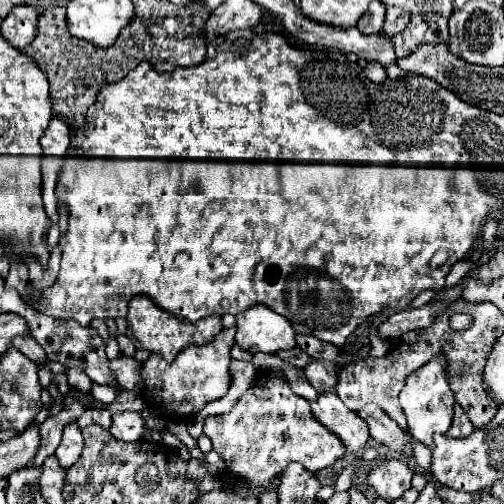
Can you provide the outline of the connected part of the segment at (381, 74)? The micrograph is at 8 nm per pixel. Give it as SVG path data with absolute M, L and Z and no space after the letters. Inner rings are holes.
M367 63L363 71L365 71L367 79L371 79L373 83L383 83L383 81L387 79L385 69L383 69L383 65L379 65L379 63Z

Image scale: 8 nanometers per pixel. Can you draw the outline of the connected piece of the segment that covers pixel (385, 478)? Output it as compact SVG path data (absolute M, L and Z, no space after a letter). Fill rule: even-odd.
M385 459L381 465L371 469L367 481L379 493L381 499L391 503L411 487L411 477L413 477L413 471L403 461Z

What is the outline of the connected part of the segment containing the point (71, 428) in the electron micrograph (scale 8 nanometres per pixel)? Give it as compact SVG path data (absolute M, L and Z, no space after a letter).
M71 423L63 429L63 439L61 439L61 445L55 451L55 457L59 459L63 469L69 469L73 463L77 463L81 449L83 449L81 429L79 429L77 423Z

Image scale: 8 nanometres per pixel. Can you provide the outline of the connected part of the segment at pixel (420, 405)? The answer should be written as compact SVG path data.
M437 355L435 359L431 359L427 365L423 365L417 373L407 377L407 383L399 395L401 401L401 409L407 417L409 423L409 433L413 439L417 439L419 443L423 443L425 447L435 447L433 445L433 435L441 433L445 435L447 429L451 427L451 419L453 419L453 393L449 389L449 381L445 375L445 367L443 367L443 355Z

